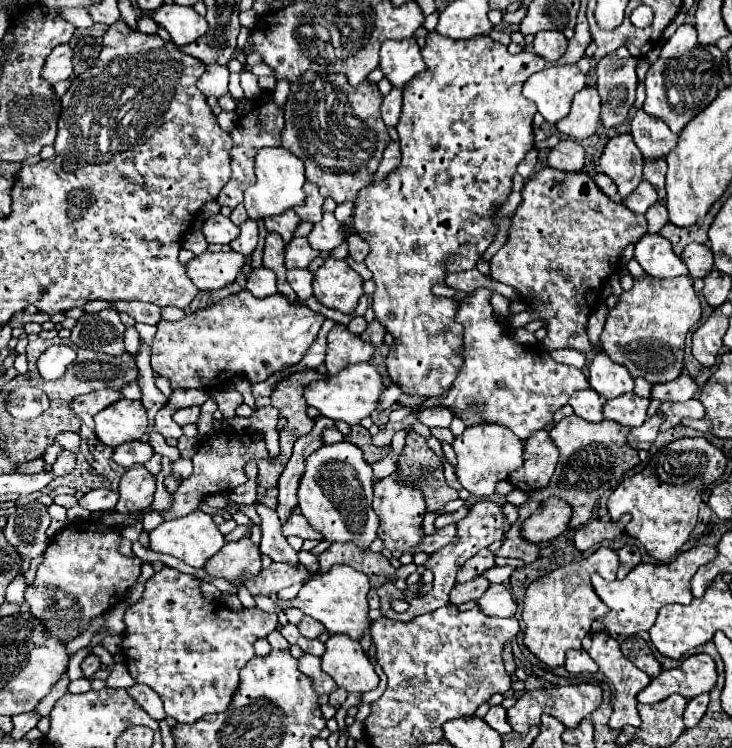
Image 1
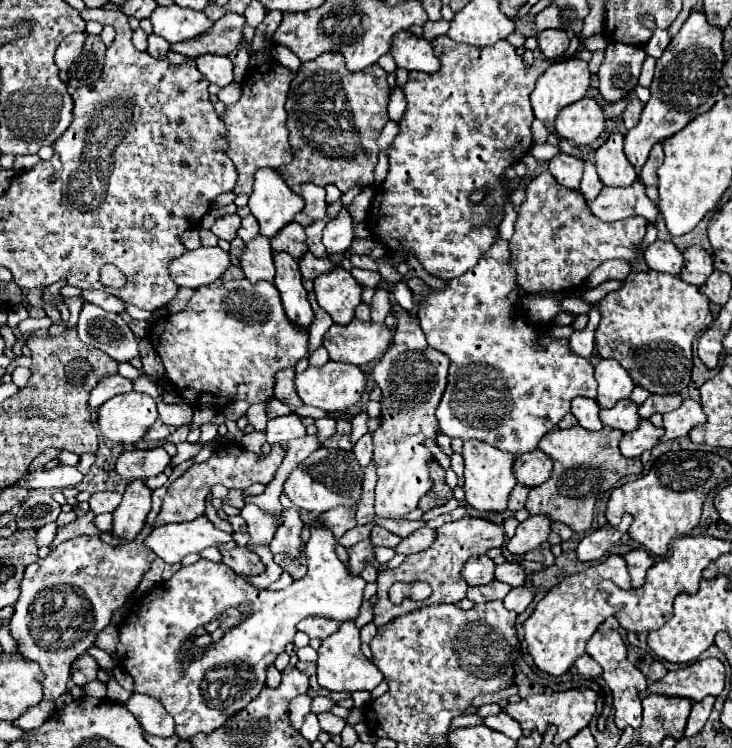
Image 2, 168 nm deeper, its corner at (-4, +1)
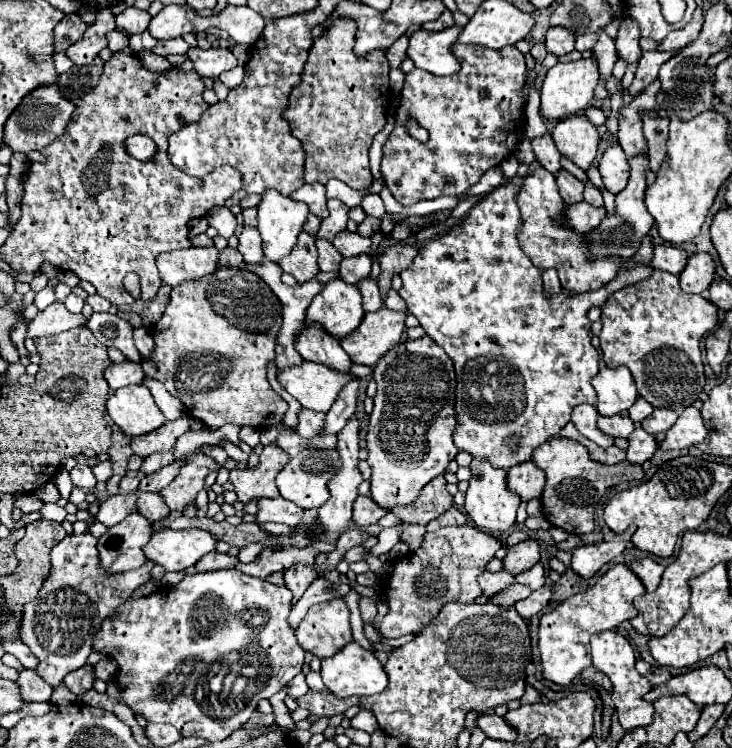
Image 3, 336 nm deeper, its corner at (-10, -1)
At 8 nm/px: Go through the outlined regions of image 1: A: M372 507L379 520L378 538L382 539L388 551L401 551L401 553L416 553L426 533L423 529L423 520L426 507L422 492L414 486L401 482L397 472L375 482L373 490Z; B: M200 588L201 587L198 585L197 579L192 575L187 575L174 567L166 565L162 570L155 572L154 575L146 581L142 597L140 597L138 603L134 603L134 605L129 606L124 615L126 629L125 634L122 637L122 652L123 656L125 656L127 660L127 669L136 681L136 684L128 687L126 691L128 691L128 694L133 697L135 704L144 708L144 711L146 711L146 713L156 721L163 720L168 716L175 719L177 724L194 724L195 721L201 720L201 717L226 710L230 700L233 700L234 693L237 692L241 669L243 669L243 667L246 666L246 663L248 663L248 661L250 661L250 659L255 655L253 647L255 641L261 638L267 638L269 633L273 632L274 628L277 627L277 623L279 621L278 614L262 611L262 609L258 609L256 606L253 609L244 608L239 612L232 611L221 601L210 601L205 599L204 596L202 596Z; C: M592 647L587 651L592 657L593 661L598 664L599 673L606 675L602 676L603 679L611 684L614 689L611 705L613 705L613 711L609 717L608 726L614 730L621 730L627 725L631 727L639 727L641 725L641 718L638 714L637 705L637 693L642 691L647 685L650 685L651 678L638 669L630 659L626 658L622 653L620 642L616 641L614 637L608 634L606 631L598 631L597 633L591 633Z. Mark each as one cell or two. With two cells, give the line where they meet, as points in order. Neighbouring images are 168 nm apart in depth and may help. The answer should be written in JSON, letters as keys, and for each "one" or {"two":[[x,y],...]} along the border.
{"A":"one","B":{"two":[[136,683],[139,682],[149,686],[159,696],[166,716]]},"C":"one"}

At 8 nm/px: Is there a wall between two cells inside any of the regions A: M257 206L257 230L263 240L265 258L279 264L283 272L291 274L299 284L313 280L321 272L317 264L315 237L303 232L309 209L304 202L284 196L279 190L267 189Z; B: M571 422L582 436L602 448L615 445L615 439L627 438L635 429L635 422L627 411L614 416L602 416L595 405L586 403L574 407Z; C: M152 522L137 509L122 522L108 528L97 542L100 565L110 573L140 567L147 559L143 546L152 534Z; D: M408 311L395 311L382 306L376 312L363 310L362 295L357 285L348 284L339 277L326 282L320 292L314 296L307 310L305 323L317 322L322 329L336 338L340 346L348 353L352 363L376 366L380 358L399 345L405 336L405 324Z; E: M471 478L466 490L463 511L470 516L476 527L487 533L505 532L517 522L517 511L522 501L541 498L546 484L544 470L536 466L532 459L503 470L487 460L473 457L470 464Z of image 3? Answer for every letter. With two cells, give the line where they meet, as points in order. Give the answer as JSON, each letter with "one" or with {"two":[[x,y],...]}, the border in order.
{"A":{"two":[[302,232],[297,236],[290,251],[276,262]]},"B":{"two":[[599,415],[596,424],[604,432],[615,438]]},"C":"one","D":{"two":[[365,313],[360,323],[339,341]]},"E":{"two":[[507,471],[507,486],[522,500]]}}

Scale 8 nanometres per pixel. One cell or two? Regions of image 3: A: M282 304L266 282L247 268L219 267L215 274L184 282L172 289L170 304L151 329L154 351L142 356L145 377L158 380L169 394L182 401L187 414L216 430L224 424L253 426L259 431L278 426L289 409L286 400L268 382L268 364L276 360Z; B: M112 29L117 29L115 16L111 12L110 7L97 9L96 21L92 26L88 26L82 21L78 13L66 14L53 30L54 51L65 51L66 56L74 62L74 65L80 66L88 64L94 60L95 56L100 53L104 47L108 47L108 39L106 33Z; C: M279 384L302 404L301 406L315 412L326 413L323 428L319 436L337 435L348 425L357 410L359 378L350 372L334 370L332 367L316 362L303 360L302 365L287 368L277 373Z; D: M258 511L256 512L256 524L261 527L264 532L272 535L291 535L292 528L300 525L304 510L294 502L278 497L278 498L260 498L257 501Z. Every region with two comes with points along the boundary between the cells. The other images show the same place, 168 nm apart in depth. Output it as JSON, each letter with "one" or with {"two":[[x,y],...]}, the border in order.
{"A":"one","B":{"two":[[88,26],[81,36],[64,50]]},"C":{"two":[[354,378],[339,392],[334,403],[326,413]]},"D":{"two":[[260,526],[266,522],[280,522],[292,527]]}}

